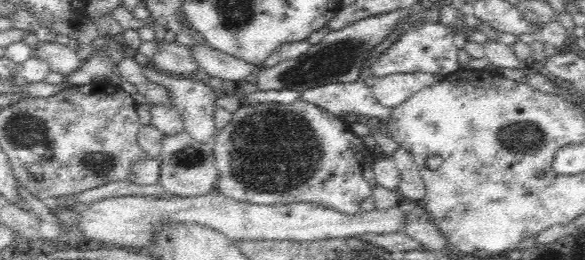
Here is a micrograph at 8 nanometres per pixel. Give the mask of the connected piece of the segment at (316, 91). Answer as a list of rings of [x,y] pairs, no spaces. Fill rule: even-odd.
[[[360,79],[350,83],[322,84],[301,91],[300,99],[334,115],[354,113],[363,114],[369,118],[377,116],[382,124],[389,120],[392,110],[379,104],[373,96],[371,87]]]

